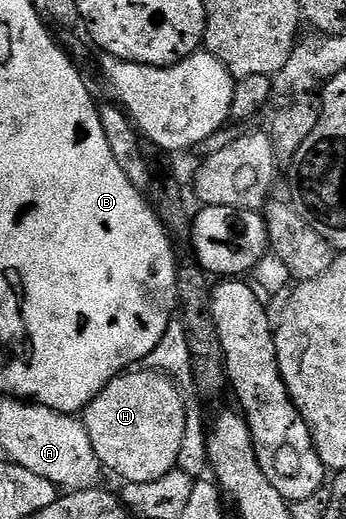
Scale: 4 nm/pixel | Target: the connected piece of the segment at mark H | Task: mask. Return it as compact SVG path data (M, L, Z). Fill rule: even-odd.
M136 368L123 376L115 378L96 399L82 411L82 421L86 432L90 432L90 442L98 456L101 467L112 474L117 474L125 483L158 480L171 470L177 469L179 449L183 444L183 434L187 428L188 406L185 395L172 378L158 370Z

